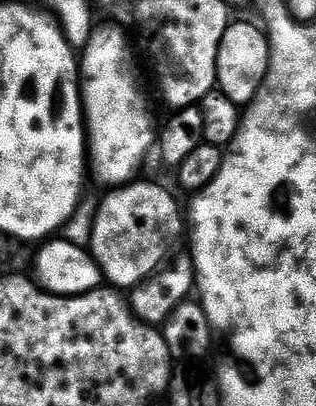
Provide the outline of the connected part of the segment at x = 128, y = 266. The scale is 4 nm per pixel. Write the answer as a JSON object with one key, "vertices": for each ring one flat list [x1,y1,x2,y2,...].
{"vertices":[[129,182,109,191,112,193,101,202,100,209,96,212,96,221,92,224,90,252,99,265,103,279,120,290,131,290,137,284,144,283,149,276,159,272,167,261,164,259,175,250,180,235,183,232,185,235,186,232,185,217,184,220,180,217,180,208,176,205,175,198,162,185,136,183]]}

